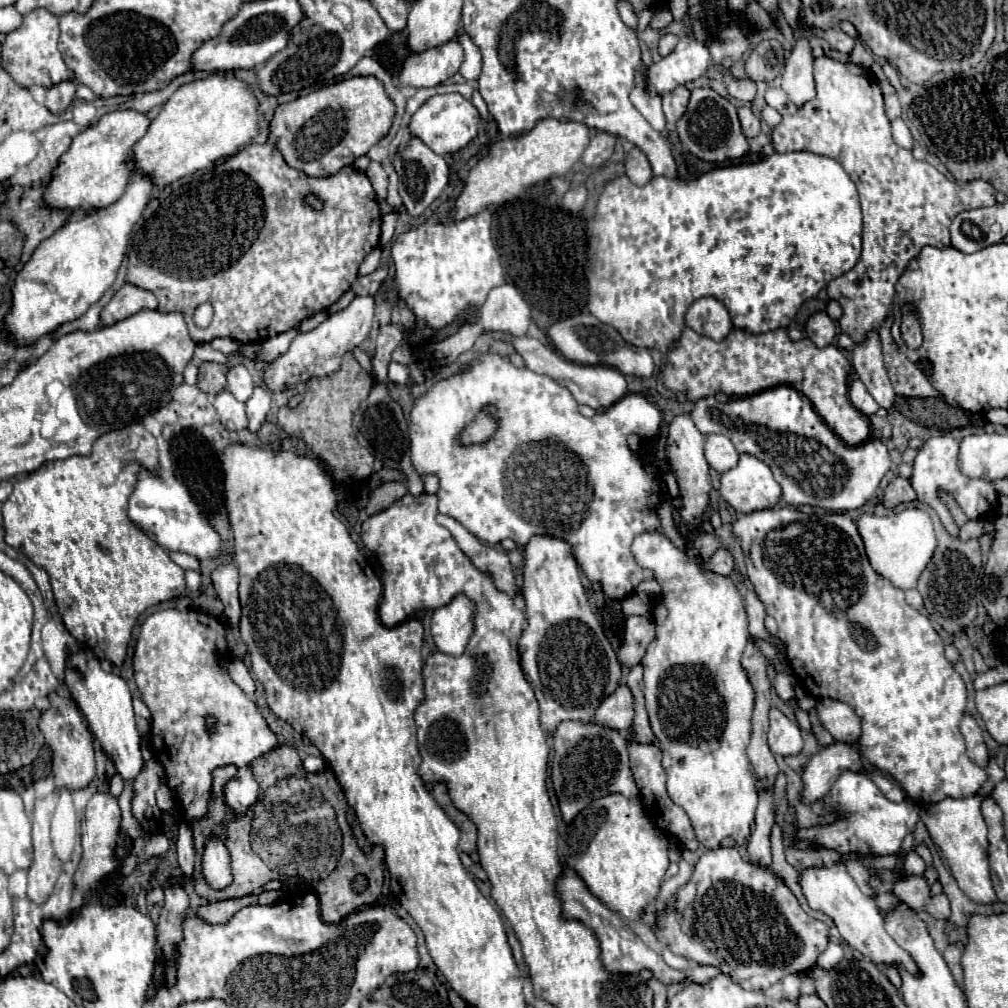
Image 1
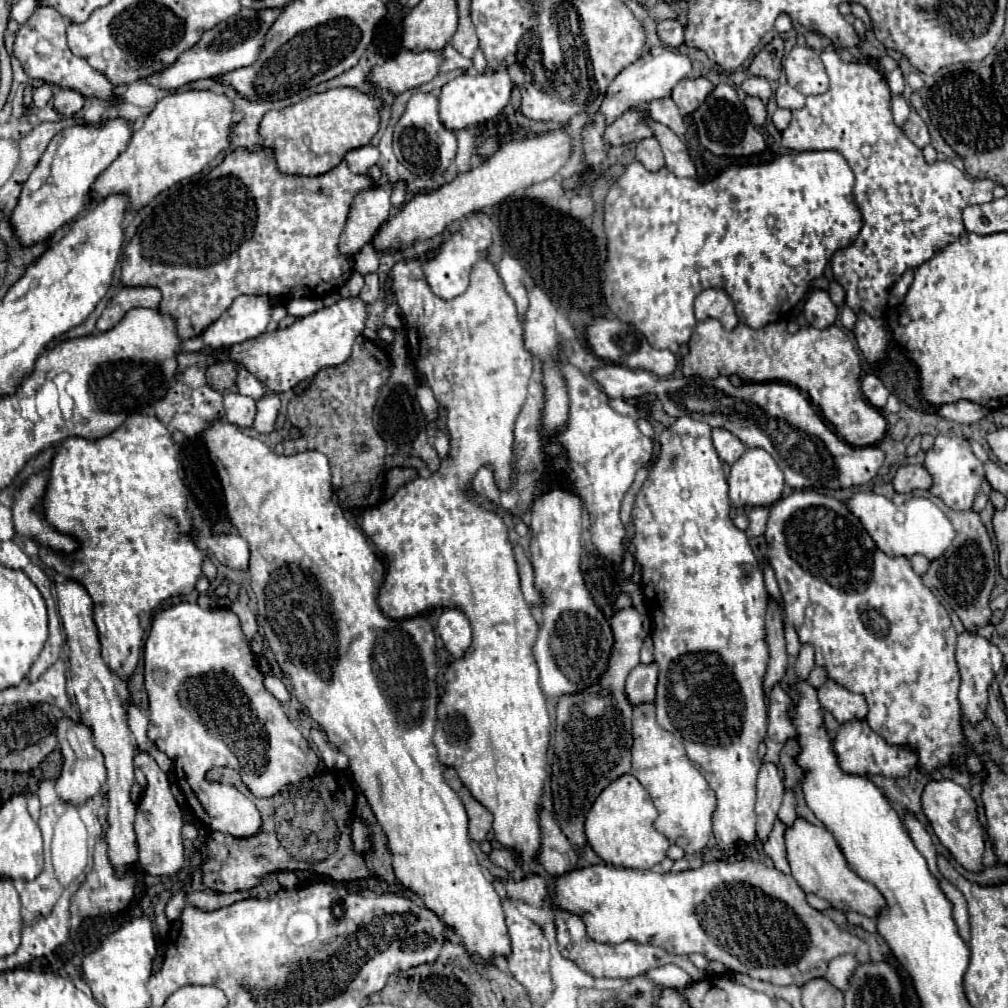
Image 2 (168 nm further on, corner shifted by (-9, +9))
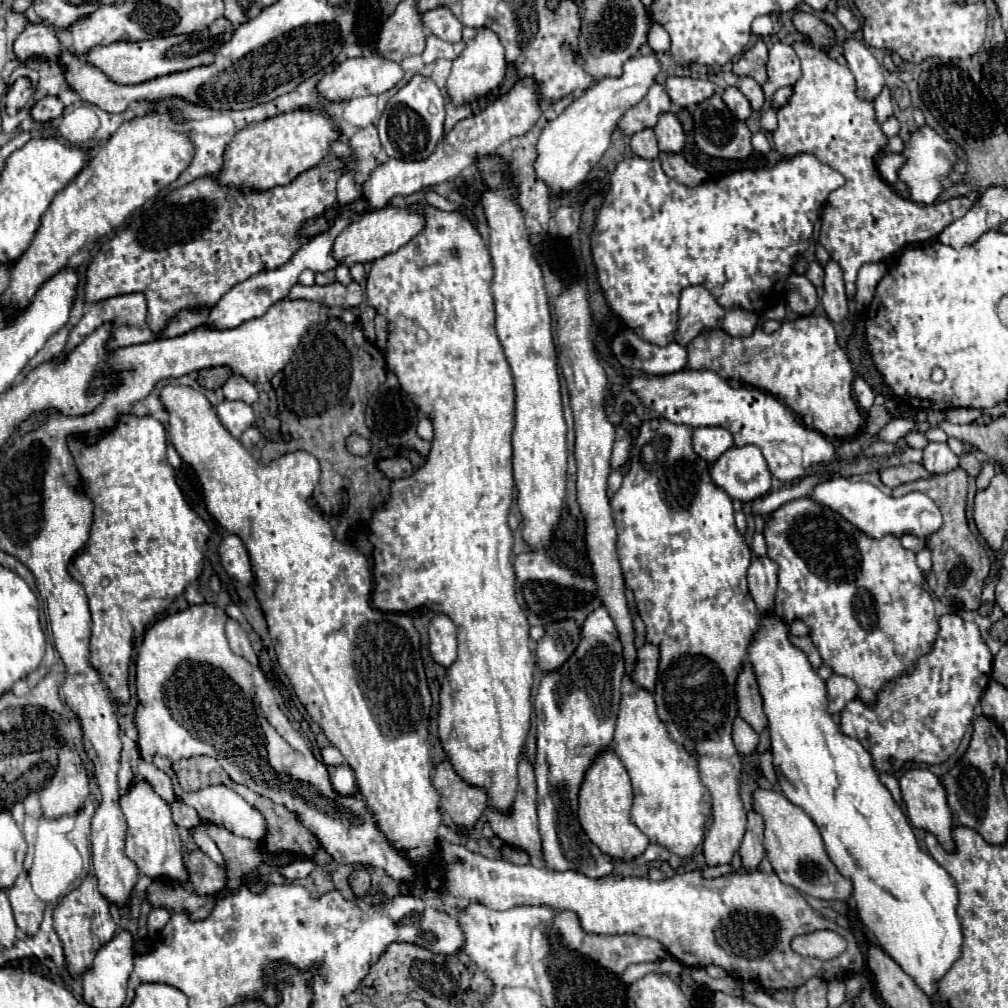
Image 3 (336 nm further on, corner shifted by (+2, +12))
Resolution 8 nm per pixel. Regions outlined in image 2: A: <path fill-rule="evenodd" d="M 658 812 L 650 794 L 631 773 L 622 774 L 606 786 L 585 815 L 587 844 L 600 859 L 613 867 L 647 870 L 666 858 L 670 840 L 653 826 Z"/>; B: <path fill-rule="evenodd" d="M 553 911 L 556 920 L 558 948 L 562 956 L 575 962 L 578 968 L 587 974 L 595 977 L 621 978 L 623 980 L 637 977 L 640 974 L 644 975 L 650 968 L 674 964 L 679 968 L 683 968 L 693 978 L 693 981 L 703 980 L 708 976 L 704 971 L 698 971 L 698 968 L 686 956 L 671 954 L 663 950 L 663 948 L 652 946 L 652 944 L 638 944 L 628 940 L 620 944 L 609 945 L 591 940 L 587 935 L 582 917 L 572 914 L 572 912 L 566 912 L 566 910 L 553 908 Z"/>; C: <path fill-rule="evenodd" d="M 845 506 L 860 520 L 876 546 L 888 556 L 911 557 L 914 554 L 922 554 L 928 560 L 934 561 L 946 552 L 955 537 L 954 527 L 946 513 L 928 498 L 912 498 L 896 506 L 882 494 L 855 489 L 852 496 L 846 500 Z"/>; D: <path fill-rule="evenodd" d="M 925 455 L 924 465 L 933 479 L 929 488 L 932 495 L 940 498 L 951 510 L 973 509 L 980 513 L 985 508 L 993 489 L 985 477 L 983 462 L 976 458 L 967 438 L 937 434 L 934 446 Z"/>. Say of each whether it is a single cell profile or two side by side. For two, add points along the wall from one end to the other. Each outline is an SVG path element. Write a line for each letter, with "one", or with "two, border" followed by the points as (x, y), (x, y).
A: one
B: one
C: one
D: two, border (984, 476), (973, 498), (973, 508)

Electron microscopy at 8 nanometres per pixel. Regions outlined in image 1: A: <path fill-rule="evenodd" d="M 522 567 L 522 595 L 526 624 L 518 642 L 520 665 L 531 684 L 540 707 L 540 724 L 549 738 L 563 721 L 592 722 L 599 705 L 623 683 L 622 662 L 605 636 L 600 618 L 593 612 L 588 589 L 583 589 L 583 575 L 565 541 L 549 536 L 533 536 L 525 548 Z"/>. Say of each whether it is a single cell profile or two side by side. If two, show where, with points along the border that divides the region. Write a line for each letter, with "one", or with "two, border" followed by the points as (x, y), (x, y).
A: one

